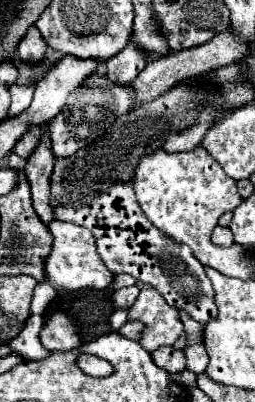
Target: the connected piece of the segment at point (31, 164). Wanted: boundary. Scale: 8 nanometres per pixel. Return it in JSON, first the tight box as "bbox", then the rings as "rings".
{"bbox":[24,125,54,223],"rings":[[[48,125],[42,127],[42,135],[40,135],[40,141],[36,147],[38,149],[34,149],[26,161],[24,173],[32,187],[34,209],[38,213],[38,217],[46,223],[46,221],[54,219],[52,207],[50,207],[50,175],[52,175],[52,165],[54,165],[54,153],[50,147]]]}

